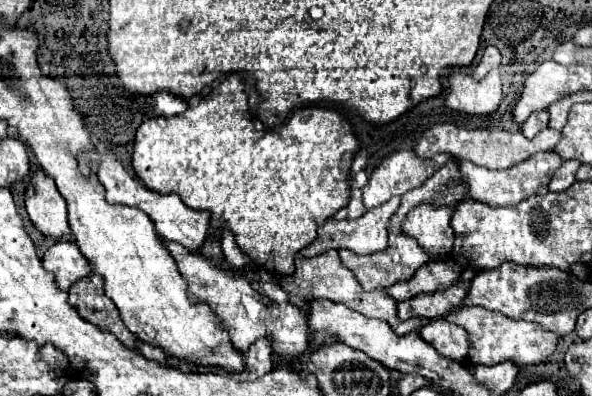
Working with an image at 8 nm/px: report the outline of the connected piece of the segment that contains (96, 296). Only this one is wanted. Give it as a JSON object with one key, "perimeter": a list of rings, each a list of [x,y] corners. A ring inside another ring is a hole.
{"perimeter":[[[86,275],[78,279],[68,291],[68,303],[76,307],[78,315],[96,325],[102,331],[112,331],[124,347],[136,351],[136,337],[120,323],[120,313],[116,305],[104,295],[104,281],[98,275]]]}

